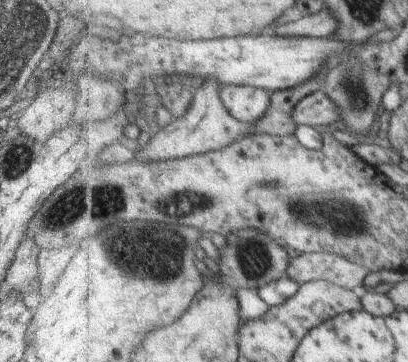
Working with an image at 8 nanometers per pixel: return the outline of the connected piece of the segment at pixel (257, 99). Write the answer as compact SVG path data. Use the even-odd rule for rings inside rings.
M225 85L221 88L221 99L228 112L243 123L260 120L271 103L270 92L250 85Z

